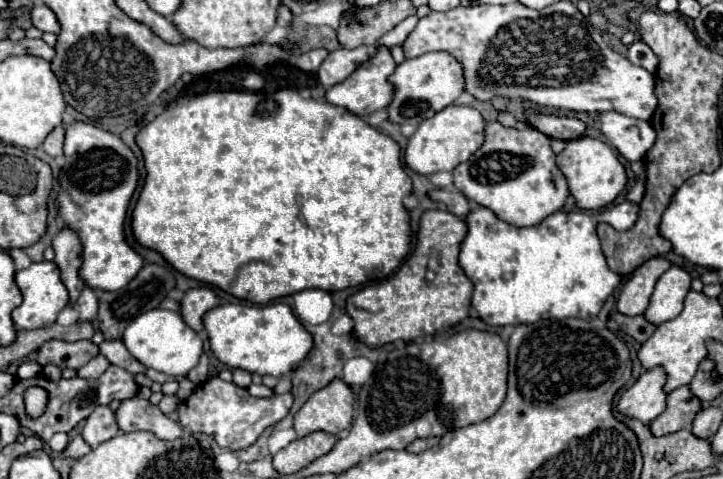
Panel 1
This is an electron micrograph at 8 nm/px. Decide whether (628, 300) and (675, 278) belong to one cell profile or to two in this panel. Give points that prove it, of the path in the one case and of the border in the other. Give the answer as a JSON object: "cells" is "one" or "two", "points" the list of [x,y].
{"cells":"two","points":[[643,315],[645,309],[649,306],[649,299],[653,294],[657,281],[672,266]]}

